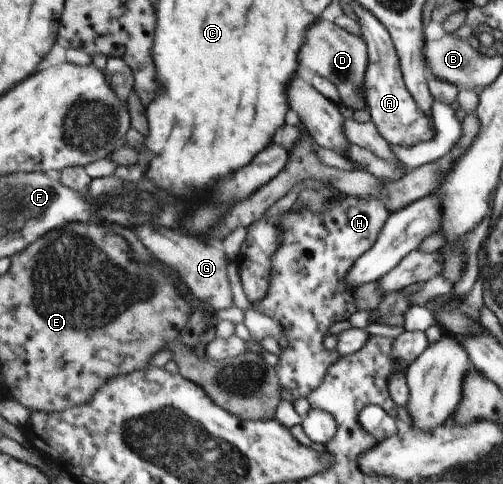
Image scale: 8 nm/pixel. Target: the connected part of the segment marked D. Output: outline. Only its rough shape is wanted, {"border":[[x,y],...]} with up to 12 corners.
{"border":[[321,19],[299,63],[330,79],[341,97],[362,89],[369,50]]}

